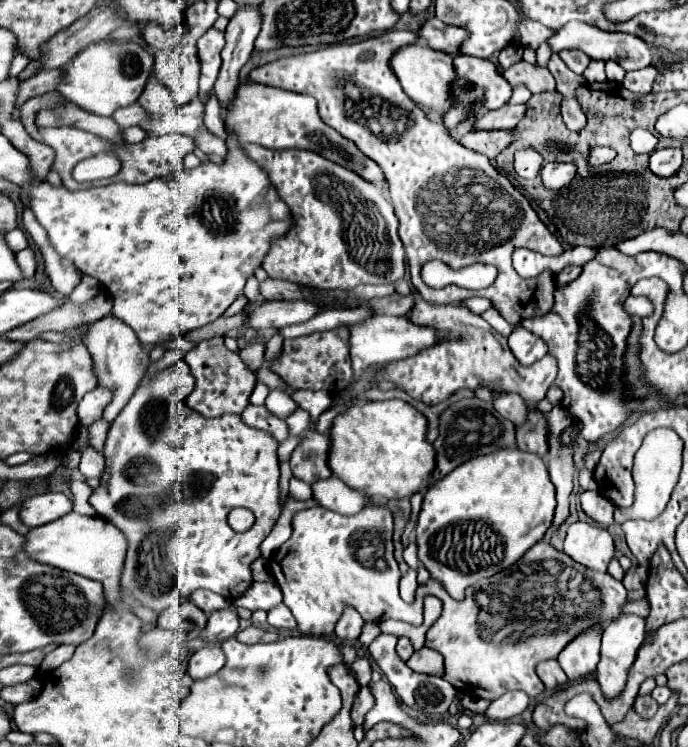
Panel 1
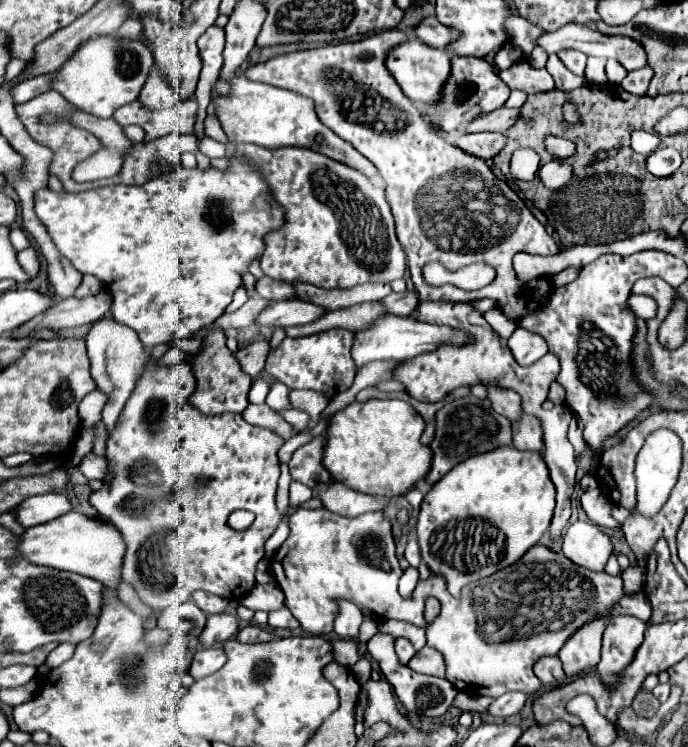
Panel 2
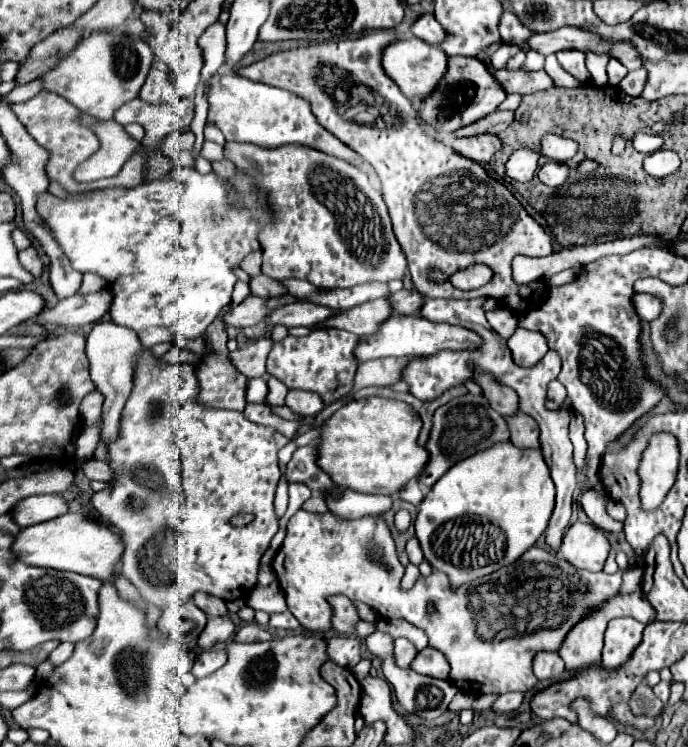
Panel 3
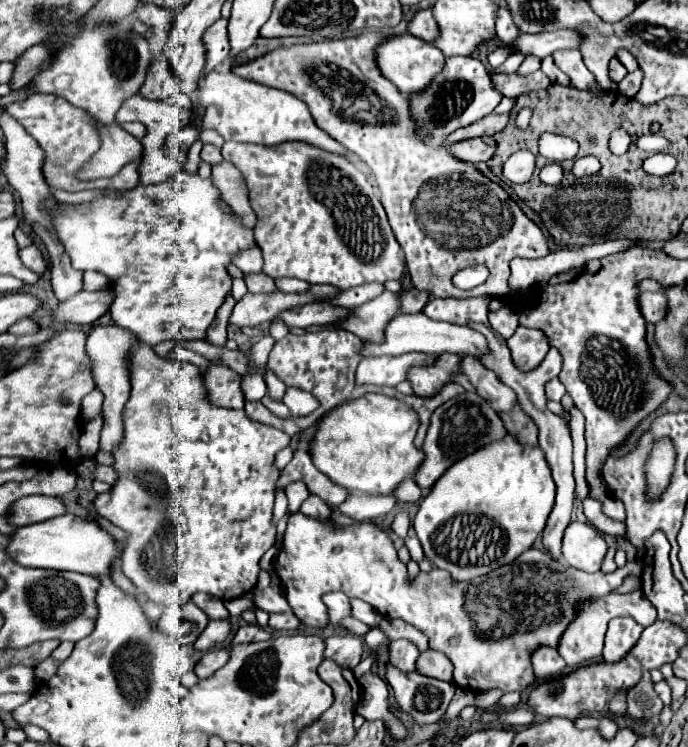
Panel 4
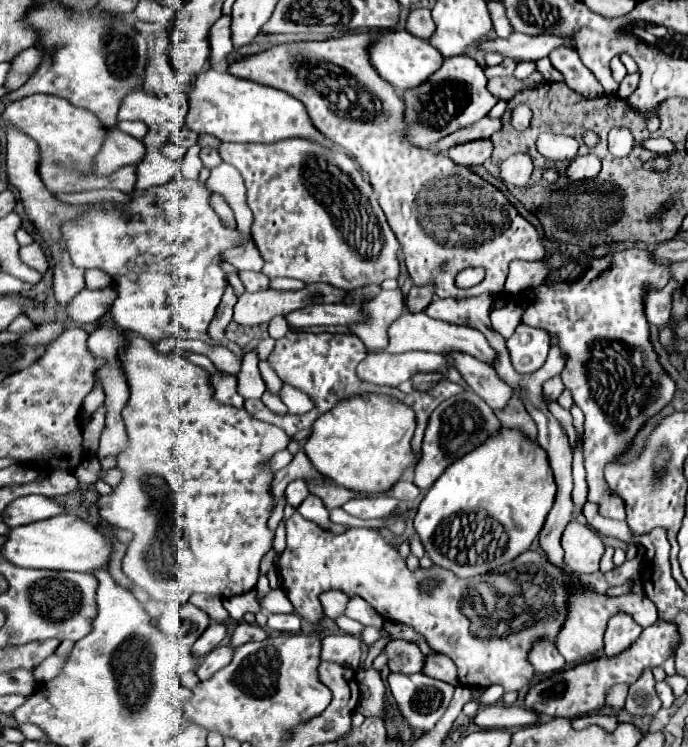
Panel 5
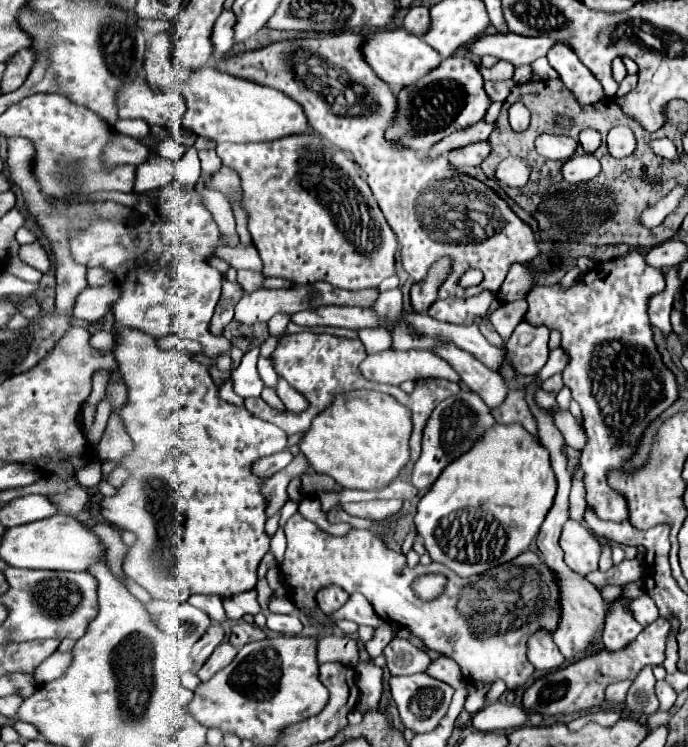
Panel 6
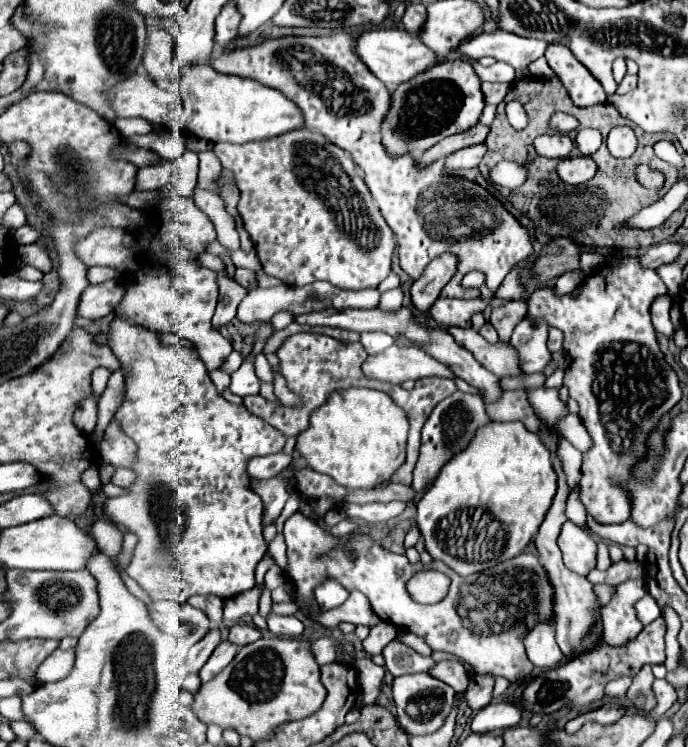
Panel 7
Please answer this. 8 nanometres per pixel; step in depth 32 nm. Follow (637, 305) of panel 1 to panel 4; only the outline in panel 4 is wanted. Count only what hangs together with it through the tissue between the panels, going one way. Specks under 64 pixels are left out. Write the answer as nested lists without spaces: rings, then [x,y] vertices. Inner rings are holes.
[[[642,292],[640,294],[640,310],[646,322],[658,324],[666,316],[667,298],[662,292]]]

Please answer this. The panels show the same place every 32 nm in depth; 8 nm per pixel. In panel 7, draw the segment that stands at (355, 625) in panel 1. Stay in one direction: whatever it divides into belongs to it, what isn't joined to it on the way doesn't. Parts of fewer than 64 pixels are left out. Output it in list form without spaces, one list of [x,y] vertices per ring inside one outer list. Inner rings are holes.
[[[326,578],[324,582],[320,582],[316,586],[314,596],[316,596],[316,602],[322,610],[330,610],[330,608],[340,606],[348,598],[348,590],[344,586],[340,586],[338,580]]]

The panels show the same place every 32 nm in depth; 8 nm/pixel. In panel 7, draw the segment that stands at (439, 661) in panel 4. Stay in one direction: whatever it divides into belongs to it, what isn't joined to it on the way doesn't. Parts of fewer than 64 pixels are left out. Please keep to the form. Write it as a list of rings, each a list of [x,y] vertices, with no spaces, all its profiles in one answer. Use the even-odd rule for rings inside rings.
[[[438,662],[430,674],[446,684],[450,684],[456,692],[464,692],[468,688],[468,682],[470,682],[470,676],[468,672],[464,670],[464,666],[460,666],[458,662]]]

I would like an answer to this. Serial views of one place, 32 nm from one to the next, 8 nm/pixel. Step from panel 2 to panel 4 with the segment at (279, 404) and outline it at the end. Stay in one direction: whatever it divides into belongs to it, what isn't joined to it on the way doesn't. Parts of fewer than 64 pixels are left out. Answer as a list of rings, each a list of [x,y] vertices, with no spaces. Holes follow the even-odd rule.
[[[264,368],[264,380],[266,380],[266,386],[268,386],[268,394],[276,400],[282,400],[282,394],[286,390],[284,382],[274,372],[268,372],[268,368]]]

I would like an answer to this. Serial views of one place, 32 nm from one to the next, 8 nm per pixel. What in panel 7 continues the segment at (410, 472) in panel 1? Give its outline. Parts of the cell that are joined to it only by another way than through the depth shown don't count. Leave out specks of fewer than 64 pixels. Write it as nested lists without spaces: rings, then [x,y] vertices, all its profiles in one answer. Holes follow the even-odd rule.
[[[348,388],[344,392],[332,392],[324,406],[316,408],[310,416],[310,424],[306,432],[296,436],[296,450],[306,460],[306,464],[330,478],[338,484],[356,490],[356,488],[374,488],[388,480],[392,472],[404,462],[406,458],[406,432],[408,432],[408,418],[400,406],[392,402],[392,398],[384,392],[370,390],[370,388]]]

